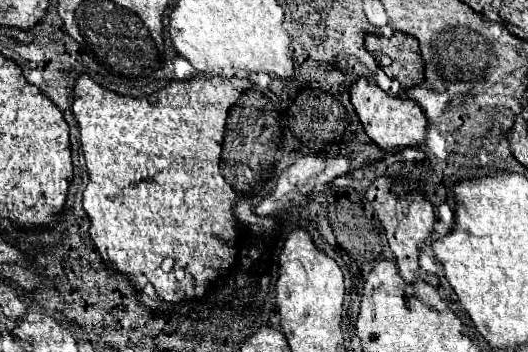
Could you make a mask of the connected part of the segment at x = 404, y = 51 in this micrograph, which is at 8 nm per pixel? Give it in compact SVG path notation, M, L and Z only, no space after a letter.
M393 33L391 37L367 35L365 47L375 55L377 65L385 75L397 79L403 89L413 89L425 81L425 63L419 43L405 33Z

